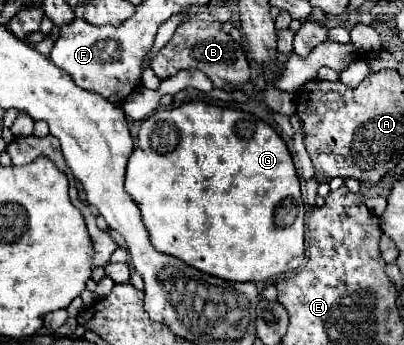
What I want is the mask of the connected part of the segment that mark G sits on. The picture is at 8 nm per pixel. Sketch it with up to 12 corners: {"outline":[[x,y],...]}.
{"outline":[[205,102],[141,124],[153,248],[231,282],[305,259],[281,136]]}

